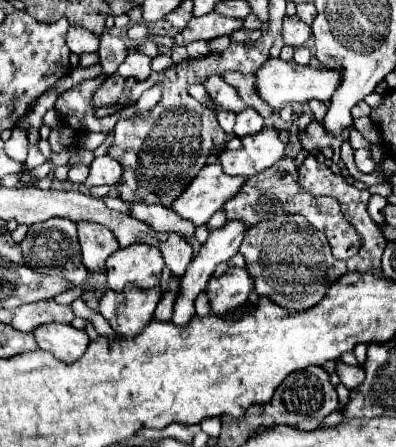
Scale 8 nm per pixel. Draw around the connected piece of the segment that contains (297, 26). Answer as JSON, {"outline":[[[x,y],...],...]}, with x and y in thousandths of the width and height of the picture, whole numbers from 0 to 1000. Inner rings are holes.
{"outline":[[[717,36],[717,54],[712,54],[712,85],[727,103],[763,103],[778,94],[788,67],[783,58],[773,58],[763,45],[753,45],[747,36],[732,40],[732,36]]]}

